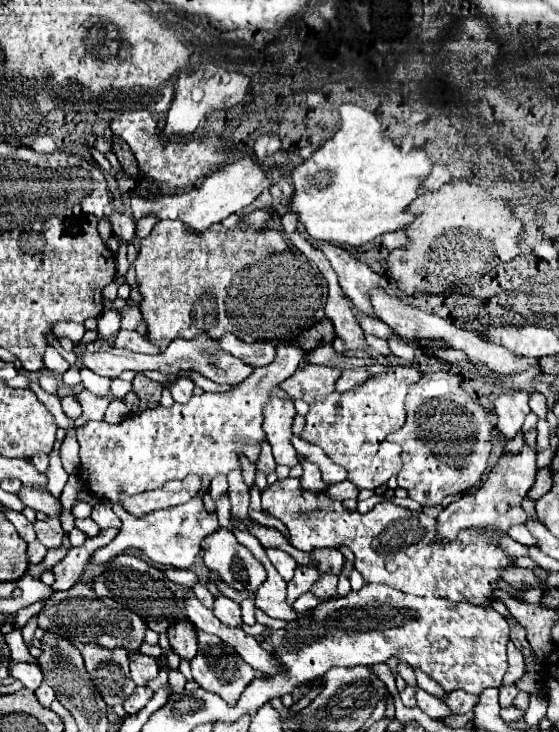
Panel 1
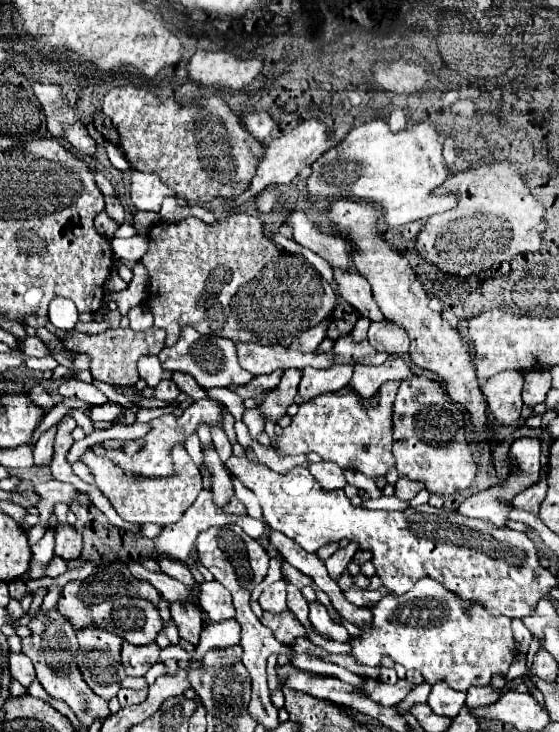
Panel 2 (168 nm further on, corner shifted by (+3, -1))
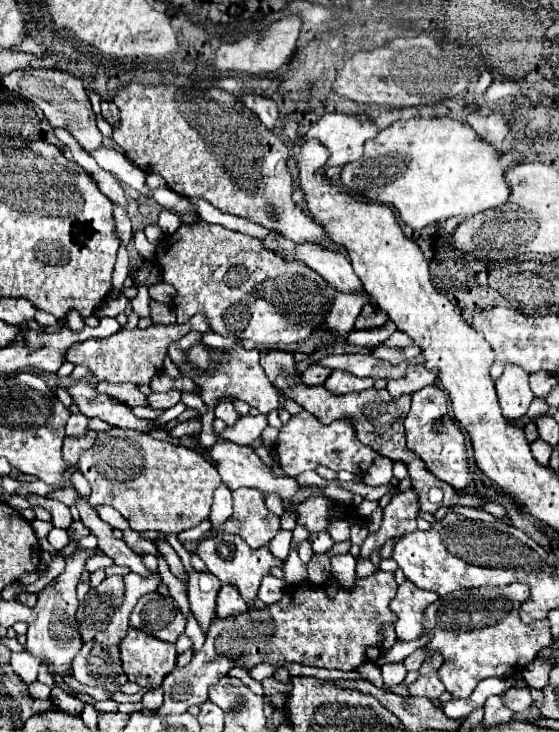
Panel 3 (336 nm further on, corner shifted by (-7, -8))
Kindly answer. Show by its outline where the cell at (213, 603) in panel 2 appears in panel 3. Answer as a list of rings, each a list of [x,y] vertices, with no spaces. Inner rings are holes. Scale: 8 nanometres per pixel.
[[[223,585],[219,595],[217,595],[217,617],[227,619],[227,617],[235,617],[241,615],[249,609],[249,605],[243,601],[243,597],[239,595],[239,591],[233,585]]]

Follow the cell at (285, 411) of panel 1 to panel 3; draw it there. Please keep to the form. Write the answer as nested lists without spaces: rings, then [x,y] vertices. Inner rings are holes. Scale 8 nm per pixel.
[[[311,365],[307,371],[301,373],[301,379],[305,385],[323,385],[323,381],[329,377],[329,369],[323,369],[321,365]]]

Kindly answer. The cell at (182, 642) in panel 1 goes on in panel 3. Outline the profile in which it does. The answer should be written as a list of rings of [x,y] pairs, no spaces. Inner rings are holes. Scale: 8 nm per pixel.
[[[193,571],[187,577],[187,595],[191,603],[191,613],[199,621],[201,629],[207,633],[209,625],[215,619],[215,599],[221,583],[211,573]]]

